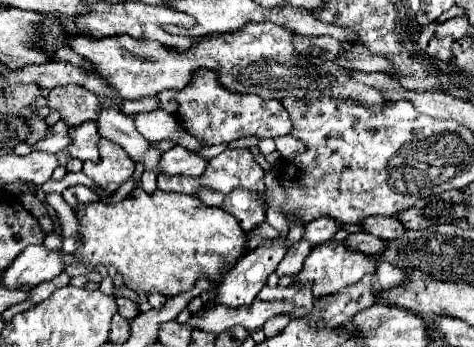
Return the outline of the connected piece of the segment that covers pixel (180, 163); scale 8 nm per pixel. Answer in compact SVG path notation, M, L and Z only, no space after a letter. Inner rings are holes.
M174 146L162 154L160 166L166 174L182 174L182 176L200 176L204 168L208 168L208 158L184 148Z

